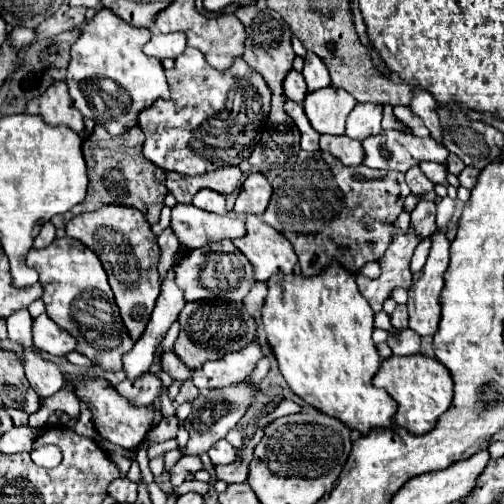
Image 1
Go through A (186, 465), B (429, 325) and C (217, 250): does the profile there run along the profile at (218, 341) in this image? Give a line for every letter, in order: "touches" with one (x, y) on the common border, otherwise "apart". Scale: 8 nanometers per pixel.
A: apart
B: apart
C: touches (213, 297)

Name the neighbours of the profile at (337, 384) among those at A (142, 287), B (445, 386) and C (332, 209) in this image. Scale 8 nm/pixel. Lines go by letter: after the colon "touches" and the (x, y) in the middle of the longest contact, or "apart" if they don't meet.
A: apart
B: touches (386, 391)
C: touches (327, 267)

